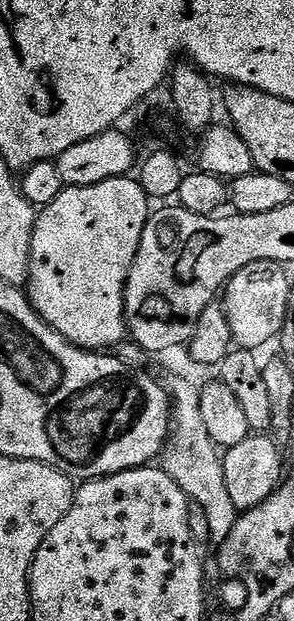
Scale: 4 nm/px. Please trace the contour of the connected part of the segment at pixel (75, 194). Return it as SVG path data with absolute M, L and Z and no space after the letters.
M120 177L106 179L97 185L64 186L57 201L36 214L25 291L35 312L74 347L103 353L115 349L111 347L118 348L124 342L122 339L128 338L125 313L127 273L137 257L137 249L141 245L141 237L152 210L152 204L138 178Z

